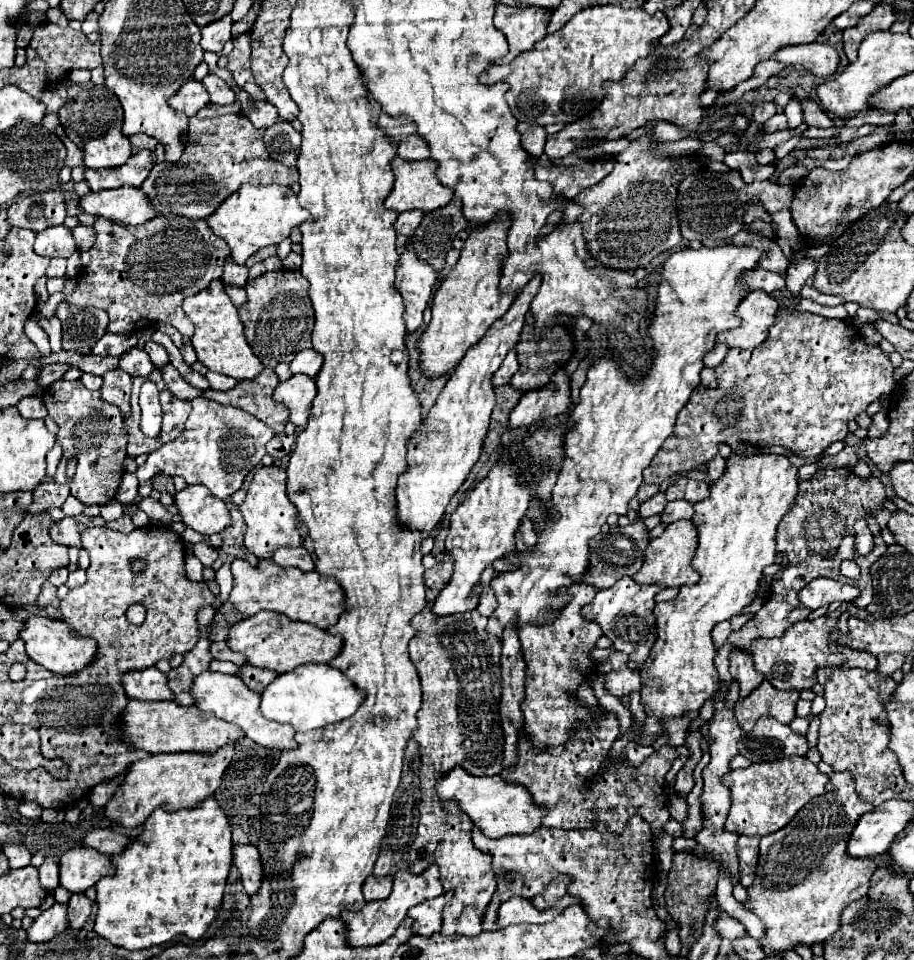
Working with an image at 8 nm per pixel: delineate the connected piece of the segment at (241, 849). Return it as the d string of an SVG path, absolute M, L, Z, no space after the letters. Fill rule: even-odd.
M234 845L232 855L234 855L234 865L240 873L244 891L248 895L254 895L254 891L258 891L262 881L262 863L260 863L258 849L254 845Z

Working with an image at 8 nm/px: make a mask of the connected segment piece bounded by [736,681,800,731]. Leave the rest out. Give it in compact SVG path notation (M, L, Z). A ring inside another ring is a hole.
M764 681L762 687L754 691L754 695L748 695L736 703L736 721L744 731L750 731L762 715L770 715L776 721L790 725L796 717L794 709L798 697L798 691L778 691L768 681Z

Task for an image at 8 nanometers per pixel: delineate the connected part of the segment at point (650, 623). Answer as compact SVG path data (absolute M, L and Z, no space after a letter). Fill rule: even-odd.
M622 577L610 589L600 589L590 605L582 609L584 619L596 621L612 645L630 657L630 669L642 669L652 645L656 643L654 625L654 597L662 585L638 585L632 577Z

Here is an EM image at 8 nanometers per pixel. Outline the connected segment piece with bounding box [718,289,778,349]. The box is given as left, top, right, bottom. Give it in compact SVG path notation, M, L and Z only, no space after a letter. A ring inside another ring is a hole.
M756 289L746 295L746 299L738 305L738 317L742 317L742 325L718 335L718 343L726 343L730 349L754 349L766 341L768 329L776 323L778 301Z

